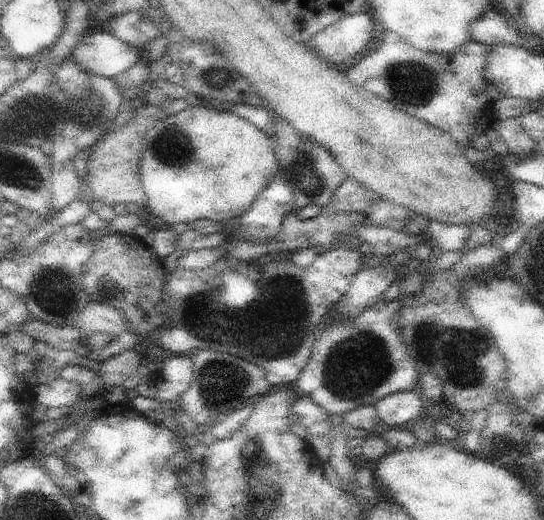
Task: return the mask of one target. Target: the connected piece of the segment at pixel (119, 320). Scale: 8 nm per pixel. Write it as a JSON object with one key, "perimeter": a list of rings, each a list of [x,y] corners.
{"perimeter":[[[93,302],[84,309],[76,323],[76,335],[81,339],[94,333],[118,336],[126,329],[126,317],[115,306]]]}

